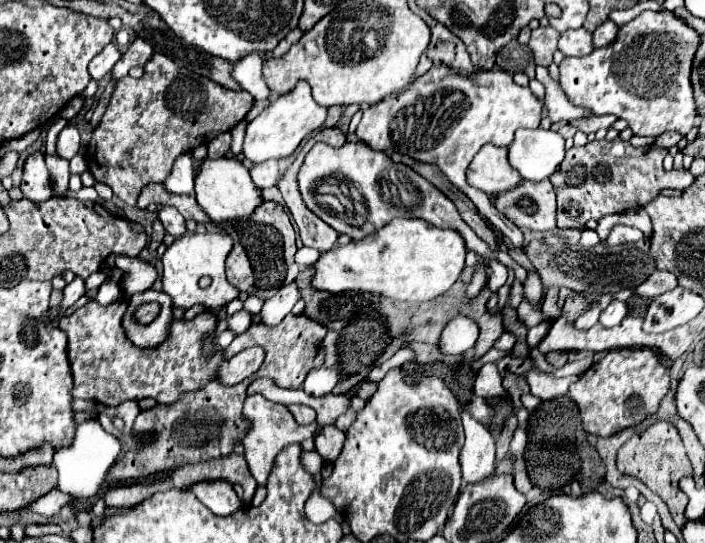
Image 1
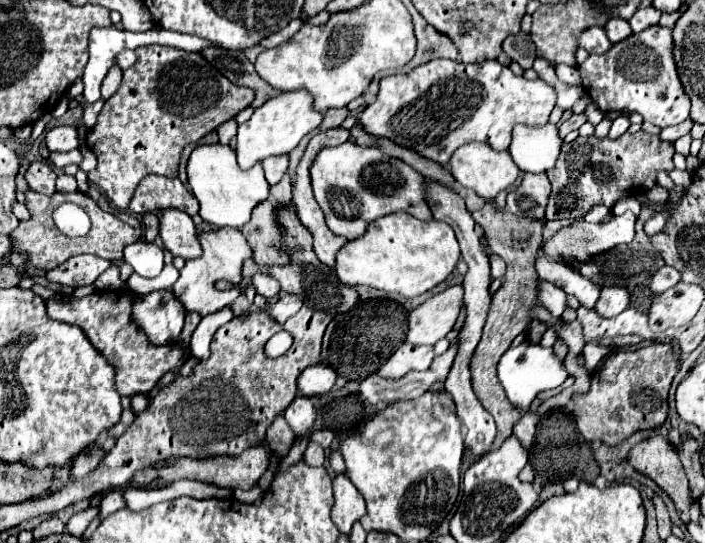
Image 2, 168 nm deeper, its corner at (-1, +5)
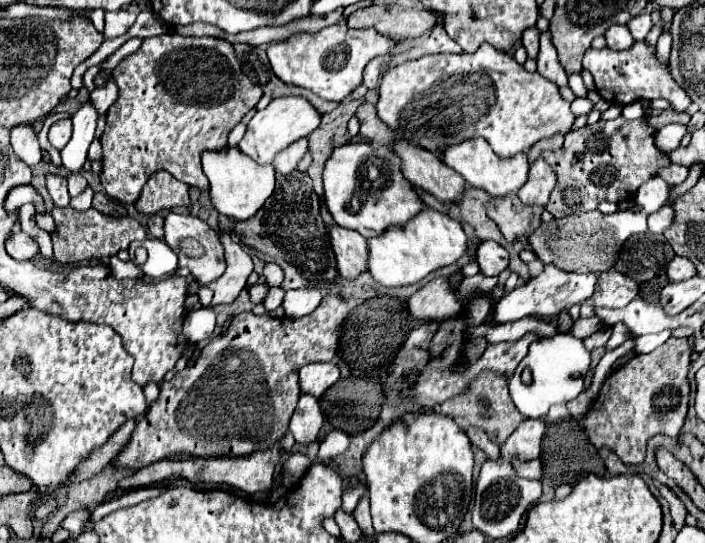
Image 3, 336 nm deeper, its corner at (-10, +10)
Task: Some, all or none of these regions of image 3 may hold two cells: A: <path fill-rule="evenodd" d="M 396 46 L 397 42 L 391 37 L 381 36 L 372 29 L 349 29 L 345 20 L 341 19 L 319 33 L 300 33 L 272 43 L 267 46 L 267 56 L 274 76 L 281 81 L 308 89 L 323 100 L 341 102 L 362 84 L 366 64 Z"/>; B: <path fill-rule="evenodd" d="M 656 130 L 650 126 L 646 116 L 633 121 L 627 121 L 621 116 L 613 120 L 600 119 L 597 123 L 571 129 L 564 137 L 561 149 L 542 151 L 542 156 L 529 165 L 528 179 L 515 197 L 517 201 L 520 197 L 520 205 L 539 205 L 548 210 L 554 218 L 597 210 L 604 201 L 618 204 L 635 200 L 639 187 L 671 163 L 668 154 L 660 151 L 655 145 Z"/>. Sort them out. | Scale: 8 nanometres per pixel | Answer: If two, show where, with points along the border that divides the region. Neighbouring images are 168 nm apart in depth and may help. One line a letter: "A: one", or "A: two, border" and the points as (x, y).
A: one
B: two, border (541, 156), (553, 170), (556, 178), (555, 185), (544, 205), (545, 207)

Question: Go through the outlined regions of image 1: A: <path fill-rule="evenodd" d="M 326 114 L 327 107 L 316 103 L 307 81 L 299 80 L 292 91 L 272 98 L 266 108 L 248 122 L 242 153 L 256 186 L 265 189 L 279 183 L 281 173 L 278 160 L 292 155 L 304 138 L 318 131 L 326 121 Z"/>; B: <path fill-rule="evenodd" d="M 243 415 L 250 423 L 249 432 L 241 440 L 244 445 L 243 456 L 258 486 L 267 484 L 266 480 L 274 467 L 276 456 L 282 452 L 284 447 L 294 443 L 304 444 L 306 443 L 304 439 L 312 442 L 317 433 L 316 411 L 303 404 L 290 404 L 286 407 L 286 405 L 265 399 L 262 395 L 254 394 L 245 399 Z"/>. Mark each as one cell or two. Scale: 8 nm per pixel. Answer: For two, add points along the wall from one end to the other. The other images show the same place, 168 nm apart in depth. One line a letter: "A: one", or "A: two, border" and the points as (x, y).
A: two, border (277, 160), (275, 158), (268, 158), (262, 162), (249, 165)
B: two, border (287, 407), (298, 423), (308, 424), (312, 421), (314, 422)

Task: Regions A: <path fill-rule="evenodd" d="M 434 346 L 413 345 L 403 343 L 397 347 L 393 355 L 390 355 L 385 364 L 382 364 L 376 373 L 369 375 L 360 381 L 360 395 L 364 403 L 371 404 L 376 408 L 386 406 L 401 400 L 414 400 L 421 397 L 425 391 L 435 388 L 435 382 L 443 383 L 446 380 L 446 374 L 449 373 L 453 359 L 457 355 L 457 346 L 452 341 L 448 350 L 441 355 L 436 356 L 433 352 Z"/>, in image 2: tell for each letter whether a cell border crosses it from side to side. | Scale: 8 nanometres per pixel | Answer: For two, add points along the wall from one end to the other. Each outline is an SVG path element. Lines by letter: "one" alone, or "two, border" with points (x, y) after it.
A: two, border (435, 355), (425, 369), (409, 370), (398, 378), (384, 377), (375, 373)

